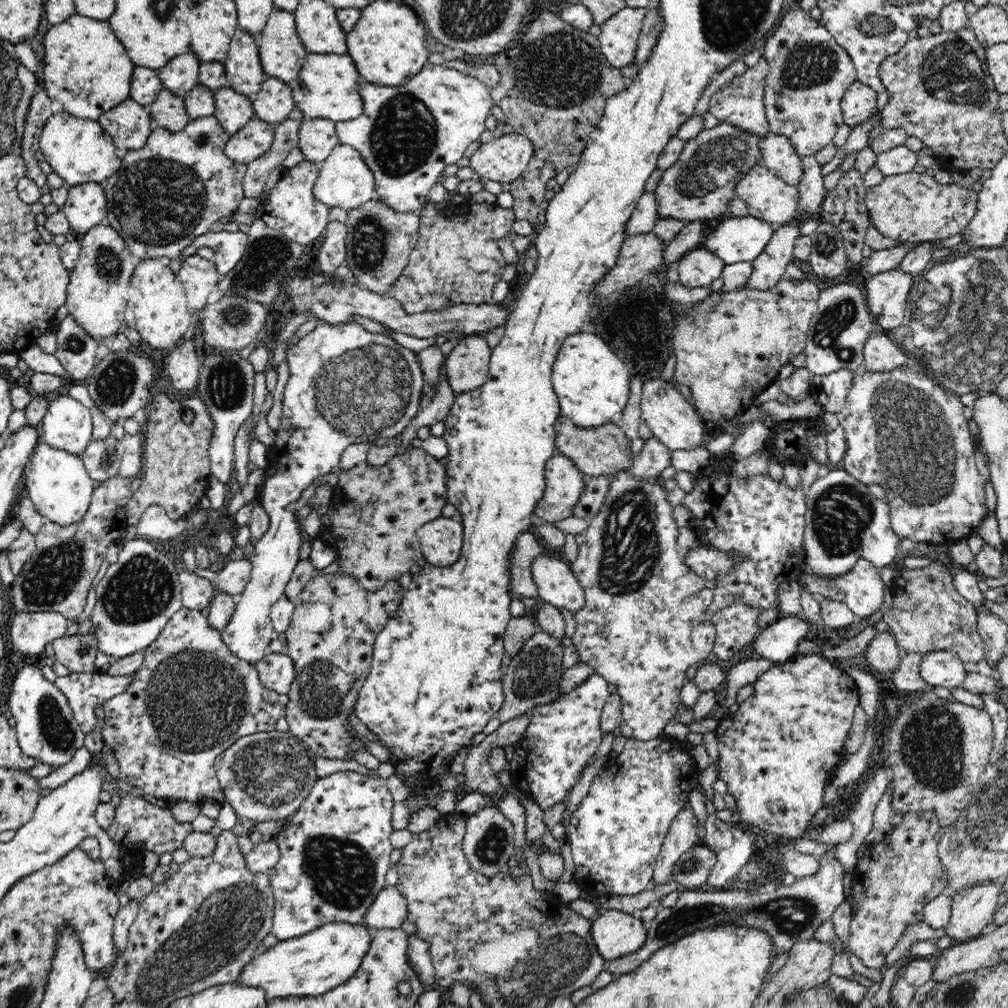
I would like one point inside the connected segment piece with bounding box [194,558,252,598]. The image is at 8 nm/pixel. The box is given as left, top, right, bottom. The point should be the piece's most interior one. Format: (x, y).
(235, 576)

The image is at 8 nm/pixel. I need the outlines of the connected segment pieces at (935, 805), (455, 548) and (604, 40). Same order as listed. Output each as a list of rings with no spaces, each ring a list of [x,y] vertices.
[[[928,694],[925,698],[916,697],[898,712],[895,722],[888,732],[885,764],[892,768],[891,785],[893,800],[892,812],[905,815],[909,812],[934,811],[942,827],[953,823],[962,810],[974,800],[979,792],[978,776],[986,770],[988,754],[994,740],[992,717],[986,708],[971,707],[958,702],[950,702]]]
[[[440,517],[426,524],[416,532],[423,561],[434,567],[452,566],[460,558],[463,548],[463,524],[452,518]]]
[[[626,6],[600,25],[601,32],[597,36],[600,50],[615,68],[621,69],[633,62],[646,12],[647,8]]]

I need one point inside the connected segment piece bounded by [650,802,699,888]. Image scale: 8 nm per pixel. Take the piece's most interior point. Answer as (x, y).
(683, 834)

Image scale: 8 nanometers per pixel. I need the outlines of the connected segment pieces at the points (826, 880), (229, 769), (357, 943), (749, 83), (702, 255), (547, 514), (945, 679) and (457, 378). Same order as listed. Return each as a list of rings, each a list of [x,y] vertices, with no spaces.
[[[834,847],[819,861],[818,870],[812,876],[784,884],[772,892],[745,889],[699,892],[692,889],[680,893],[674,906],[658,908],[657,915],[647,929],[647,939],[644,944],[636,952],[607,961],[604,970],[610,971],[614,976],[632,972],[646,962],[656,950],[670,943],[674,944],[682,936],[718,924],[735,924],[763,930],[772,939],[776,952],[789,951],[796,943],[812,939],[818,927],[823,922],[831,920],[836,908],[847,900],[842,881],[845,871],[842,864],[834,857]]]
[[[289,730],[256,732],[238,738],[215,758],[215,769],[224,798],[237,816],[256,822],[289,819],[304,802],[317,779],[317,756]]]
[[[336,921],[323,924],[290,940],[280,940],[263,953],[257,953],[242,968],[236,983],[264,989],[266,1000],[288,997],[313,997],[344,984],[368,954],[372,931],[363,923]]]
[[[761,57],[753,68],[748,68],[744,75],[734,78],[727,87],[720,88],[710,98],[708,112],[712,113],[720,123],[734,124],[747,134],[764,138],[770,133],[764,105],[765,81],[768,74],[769,64],[764,57]]]
[[[696,248],[676,262],[679,282],[686,288],[710,286],[714,280],[722,276],[727,264],[706,248]]]
[[[557,453],[552,456],[546,466],[544,466],[544,479],[546,479],[546,490],[542,494],[542,498],[538,500],[536,508],[534,508],[534,518],[536,521],[548,521],[549,523],[558,522],[572,516],[572,508],[574,504],[580,500],[580,496],[584,494],[585,476],[580,469],[576,467],[574,461],[568,456]]]
[[[932,650],[922,655],[920,675],[927,682],[929,690],[934,687],[946,687],[954,691],[962,687],[969,668],[955,652]]]
[[[480,334],[459,337],[455,348],[444,360],[444,375],[454,392],[470,392],[485,383],[488,376],[492,349],[488,341]]]

